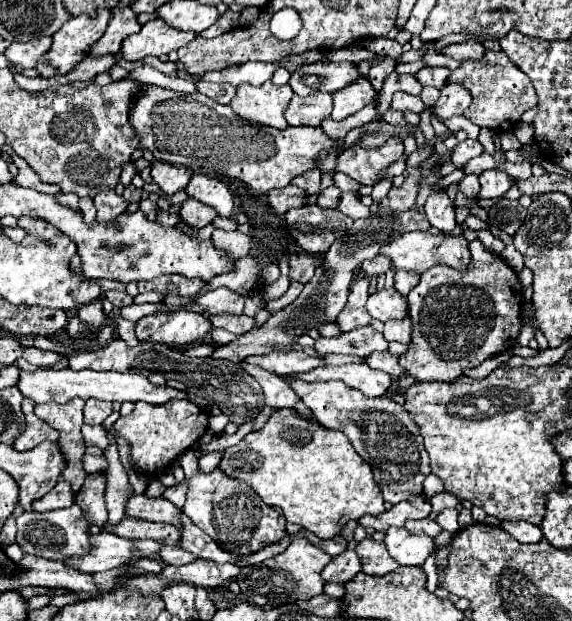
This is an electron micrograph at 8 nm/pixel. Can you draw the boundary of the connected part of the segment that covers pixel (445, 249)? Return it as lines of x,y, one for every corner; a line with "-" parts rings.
411,231
407,235
401,235
393,243
387,243
387,247
383,247
381,255
387,255
395,269
415,271
415,273
425,273
427,269
431,269
435,265
447,265
447,267
453,267
457,271
463,271
469,265
469,247
467,247
467,239
463,235
445,237
445,235

